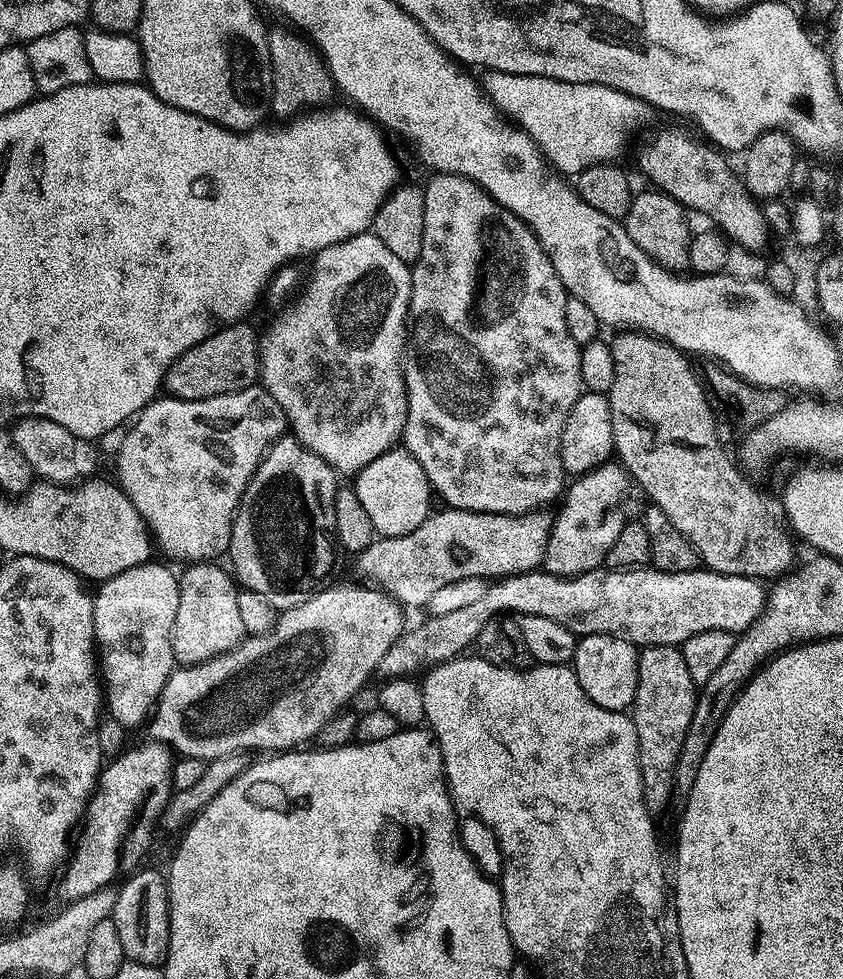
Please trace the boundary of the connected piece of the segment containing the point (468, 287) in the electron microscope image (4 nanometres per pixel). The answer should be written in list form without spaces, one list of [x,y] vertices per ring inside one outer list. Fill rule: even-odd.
[[[445,172],[429,175],[428,184],[423,185],[426,198],[426,226],[422,230],[422,254],[411,265],[412,293],[408,303],[406,324],[406,355],[402,360],[404,391],[408,398],[406,426],[402,437],[403,447],[426,470],[426,478],[432,484],[432,491],[450,508],[489,512],[498,516],[527,516],[543,509],[543,504],[551,500],[559,501],[566,488],[566,473],[562,466],[562,430],[574,402],[585,391],[580,369],[581,345],[576,344],[566,326],[566,304],[569,295],[564,291],[562,282],[544,253],[544,247],[530,229],[506,210],[486,190],[464,176]]]

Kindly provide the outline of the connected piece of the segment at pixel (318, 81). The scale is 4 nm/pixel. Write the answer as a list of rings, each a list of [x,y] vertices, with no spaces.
[[[272,30],[268,34],[268,49],[272,63],[272,107],[270,112],[273,117],[281,116],[284,119],[281,121],[284,122],[307,113],[307,108],[320,110],[331,105],[333,103],[333,101],[331,102],[332,92],[334,96],[332,76],[328,73],[328,67],[324,61],[320,59],[319,53],[305,39],[293,31],[287,31],[275,32]]]

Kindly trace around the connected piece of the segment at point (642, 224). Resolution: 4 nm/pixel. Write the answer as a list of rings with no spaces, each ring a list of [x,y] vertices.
[[[659,190],[637,191],[630,202],[630,210],[624,215],[623,225],[626,234],[647,254],[654,263],[661,264],[669,272],[683,273],[690,262],[690,242],[693,229],[688,229],[688,216],[683,204],[679,204],[672,196]]]

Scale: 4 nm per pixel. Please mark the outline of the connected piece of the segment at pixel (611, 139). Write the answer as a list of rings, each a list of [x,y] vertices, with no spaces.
[[[485,71],[482,76],[482,87],[505,117],[523,128],[529,138],[540,147],[549,165],[568,178],[574,178],[579,172],[595,164],[615,161],[616,155],[624,148],[628,127],[642,111],[640,101],[630,94],[601,84],[571,84],[545,76]]]

